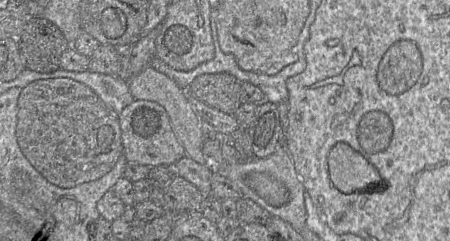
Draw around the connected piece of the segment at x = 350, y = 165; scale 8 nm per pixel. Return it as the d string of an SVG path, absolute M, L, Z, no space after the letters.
M344 142L336 143L328 157L328 173L335 188L344 194L360 193L380 181L375 166Z

